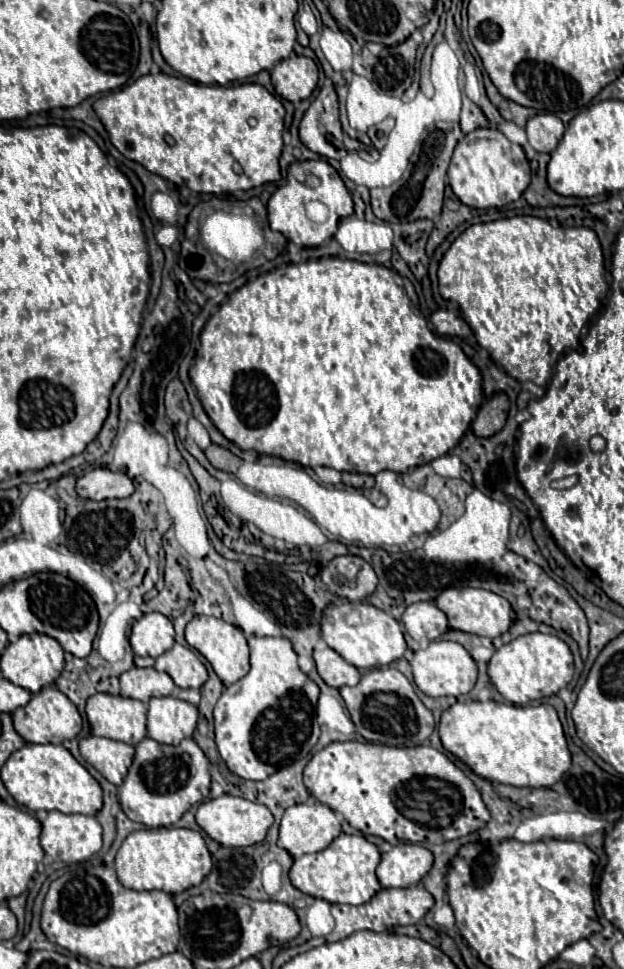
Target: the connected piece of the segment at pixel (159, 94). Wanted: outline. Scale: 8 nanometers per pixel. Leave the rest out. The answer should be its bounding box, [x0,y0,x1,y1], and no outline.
[94,73,284,195]

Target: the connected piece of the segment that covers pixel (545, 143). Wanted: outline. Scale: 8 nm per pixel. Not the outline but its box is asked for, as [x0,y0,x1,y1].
[526,115,564,153]

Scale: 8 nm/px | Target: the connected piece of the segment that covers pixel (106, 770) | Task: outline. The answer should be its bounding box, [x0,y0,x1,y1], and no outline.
[80,737,134,787]

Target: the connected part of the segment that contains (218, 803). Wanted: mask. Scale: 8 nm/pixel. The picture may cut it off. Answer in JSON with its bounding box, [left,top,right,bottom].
[196,795,274,847]

